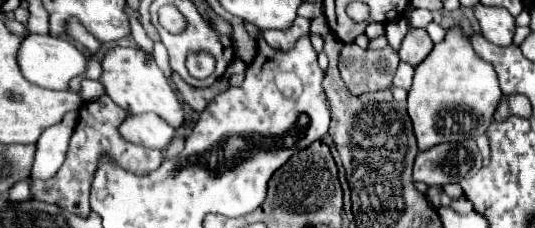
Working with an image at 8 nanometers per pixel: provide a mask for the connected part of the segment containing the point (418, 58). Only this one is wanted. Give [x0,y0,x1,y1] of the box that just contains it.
[399,29,433,67]

